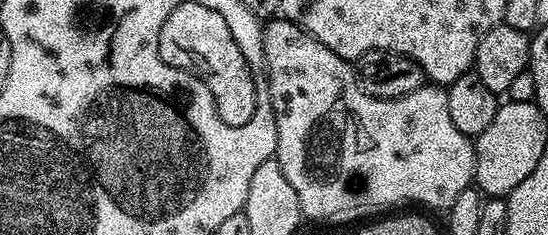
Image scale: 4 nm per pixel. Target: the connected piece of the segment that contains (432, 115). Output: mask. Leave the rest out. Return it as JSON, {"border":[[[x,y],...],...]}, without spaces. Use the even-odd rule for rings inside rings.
{"border":[[[273,16],[264,23],[261,32],[261,48],[259,51],[260,57],[265,57],[265,74],[269,77],[269,94],[267,94],[267,101],[271,104],[273,115],[275,116],[275,128],[277,129],[277,153],[275,160],[279,164],[279,168],[283,168],[283,176],[287,176],[288,183],[291,188],[295,188],[295,196],[299,198],[299,208],[302,215],[306,219],[309,218],[333,218],[336,214],[341,214],[344,210],[357,210],[360,206],[393,206],[389,208],[397,208],[400,202],[422,202],[425,206],[430,206],[433,210],[441,210],[441,212],[448,212],[451,204],[455,204],[455,200],[459,196],[459,192],[470,189],[474,185],[475,179],[473,176],[473,169],[475,168],[475,146],[471,141],[470,135],[459,132],[459,128],[455,128],[455,123],[451,120],[451,111],[447,108],[448,89],[442,88],[437,84],[426,84],[418,88],[415,92],[407,92],[398,98],[377,98],[374,94],[368,94],[367,91],[359,84],[359,79],[355,73],[354,67],[350,65],[346,59],[335,56],[335,52],[331,52],[331,48],[327,48],[327,44],[319,44],[319,40],[315,40],[315,36],[311,36],[301,26],[297,26],[294,22],[290,22],[284,16]]]}

